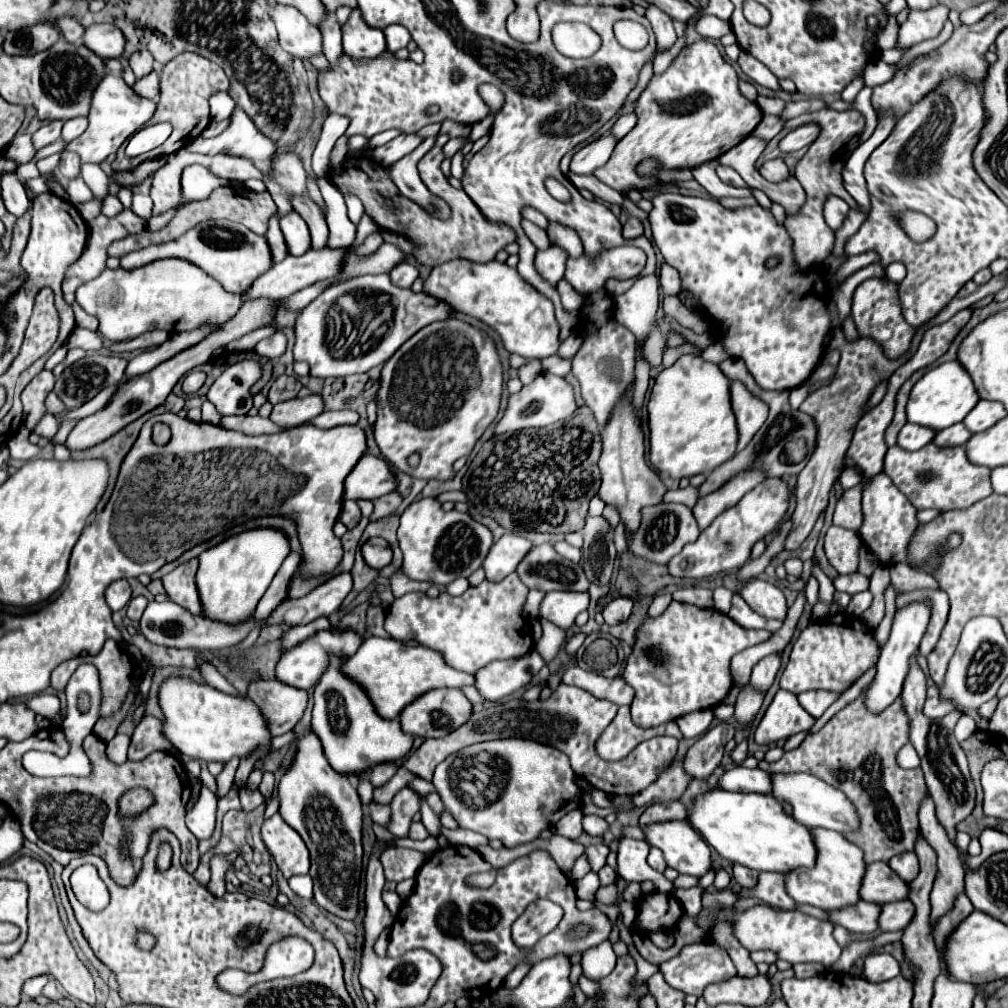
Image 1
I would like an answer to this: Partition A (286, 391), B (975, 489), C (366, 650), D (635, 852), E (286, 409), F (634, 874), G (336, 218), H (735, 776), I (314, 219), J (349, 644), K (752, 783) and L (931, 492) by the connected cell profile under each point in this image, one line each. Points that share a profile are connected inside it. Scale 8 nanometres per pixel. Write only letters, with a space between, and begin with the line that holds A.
A
B L
C
D F
E
G
H K
I
J

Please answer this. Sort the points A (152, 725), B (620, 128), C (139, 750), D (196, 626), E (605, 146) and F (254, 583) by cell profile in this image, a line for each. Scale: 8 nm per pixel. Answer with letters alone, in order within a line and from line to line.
A C
B
D
E
F

